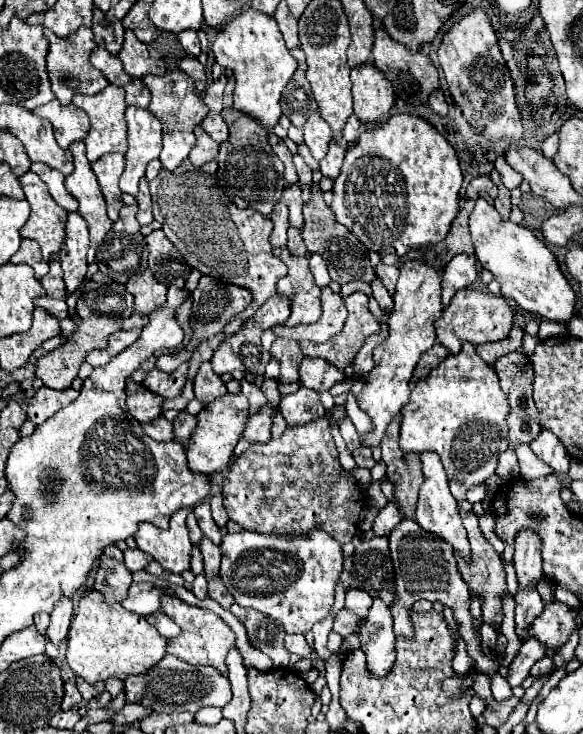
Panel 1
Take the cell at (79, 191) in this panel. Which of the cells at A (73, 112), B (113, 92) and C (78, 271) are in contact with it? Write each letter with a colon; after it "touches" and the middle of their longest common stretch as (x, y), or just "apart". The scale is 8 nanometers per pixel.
A: touches (75, 141)
B: touches (86, 152)
C: touches (88, 235)

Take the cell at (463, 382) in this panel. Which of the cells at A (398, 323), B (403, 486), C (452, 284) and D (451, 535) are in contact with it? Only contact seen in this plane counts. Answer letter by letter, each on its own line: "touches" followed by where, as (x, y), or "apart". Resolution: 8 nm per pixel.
A: touches (408, 402)
B: touches (398, 441)
C: apart
D: touches (444, 469)

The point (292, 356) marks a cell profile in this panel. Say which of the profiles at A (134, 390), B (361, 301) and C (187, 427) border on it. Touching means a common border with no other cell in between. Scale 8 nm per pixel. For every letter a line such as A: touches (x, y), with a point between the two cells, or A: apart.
A: apart
B: touches (300, 350)
C: apart

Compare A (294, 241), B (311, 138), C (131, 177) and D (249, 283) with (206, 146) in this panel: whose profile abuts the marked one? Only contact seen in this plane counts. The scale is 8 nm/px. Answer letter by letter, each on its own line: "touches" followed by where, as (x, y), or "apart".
A: apart
B: apart
C: apart
D: touches (201, 165)

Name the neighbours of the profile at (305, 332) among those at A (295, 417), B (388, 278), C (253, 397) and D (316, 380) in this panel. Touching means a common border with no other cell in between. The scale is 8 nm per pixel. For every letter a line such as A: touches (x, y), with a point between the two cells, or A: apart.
A: apart
B: apart
C: apart
D: apart

